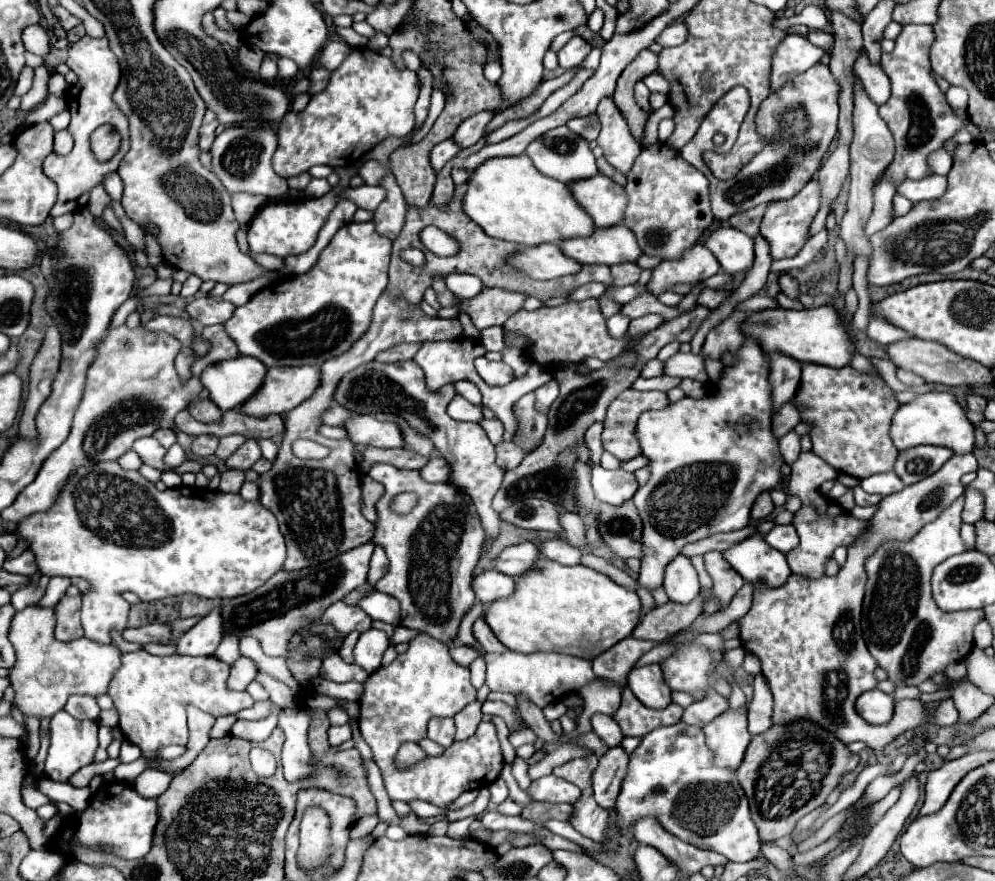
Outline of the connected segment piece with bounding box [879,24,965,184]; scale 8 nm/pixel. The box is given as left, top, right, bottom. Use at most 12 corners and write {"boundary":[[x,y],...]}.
{"boundary":[[907,24],[881,56],[895,136],[883,176],[929,176],[959,120],[931,76],[933,26]]}

